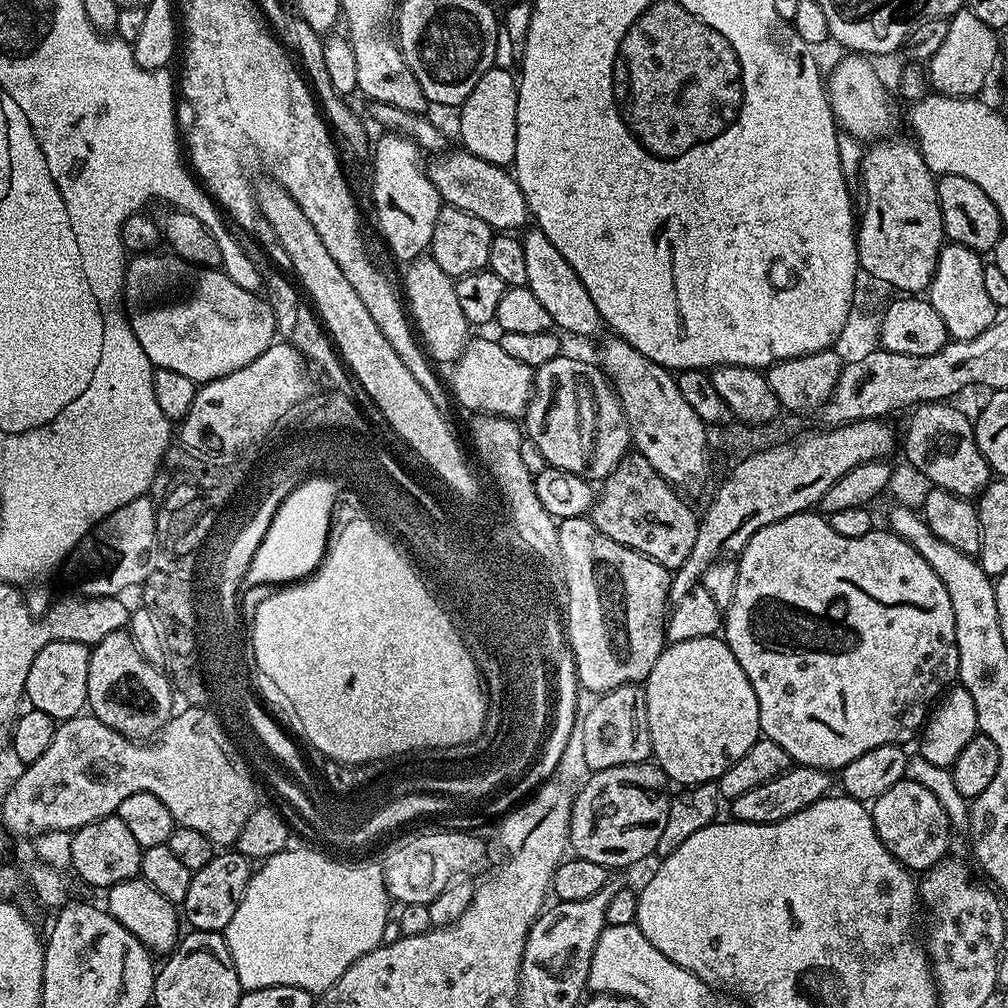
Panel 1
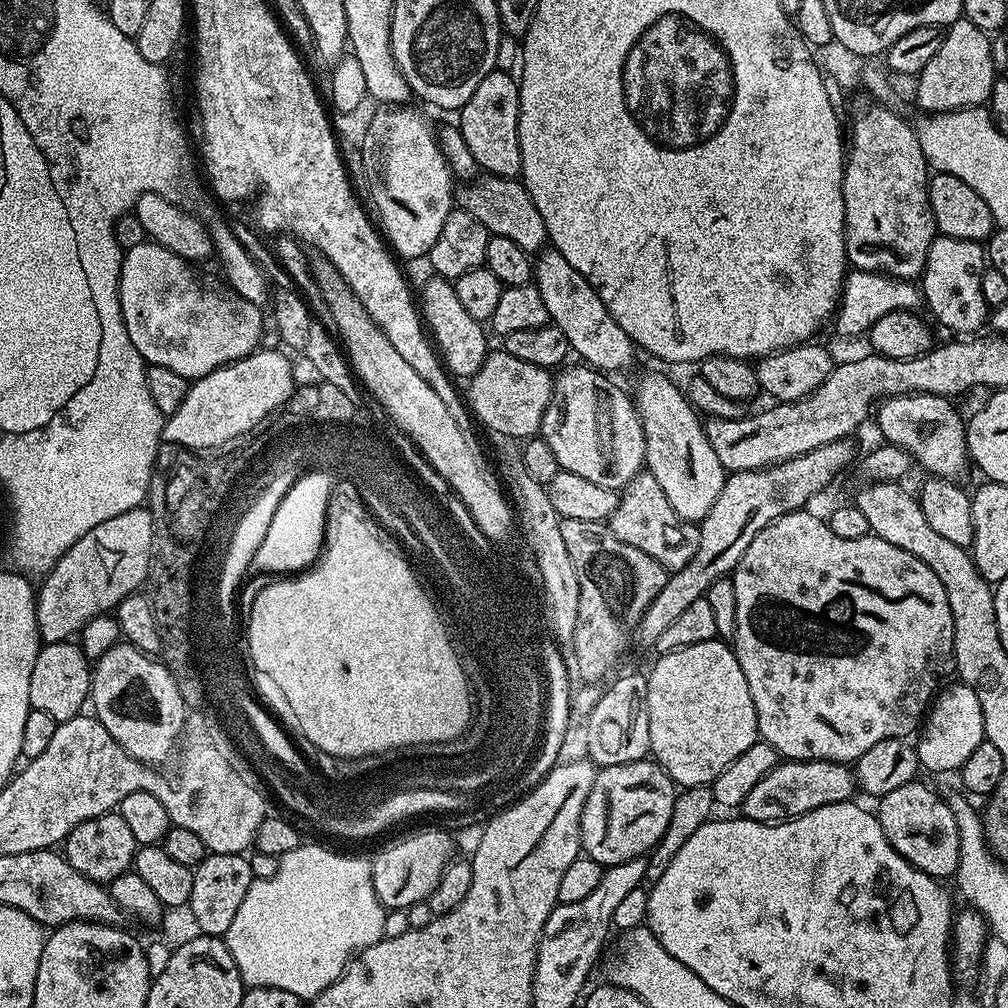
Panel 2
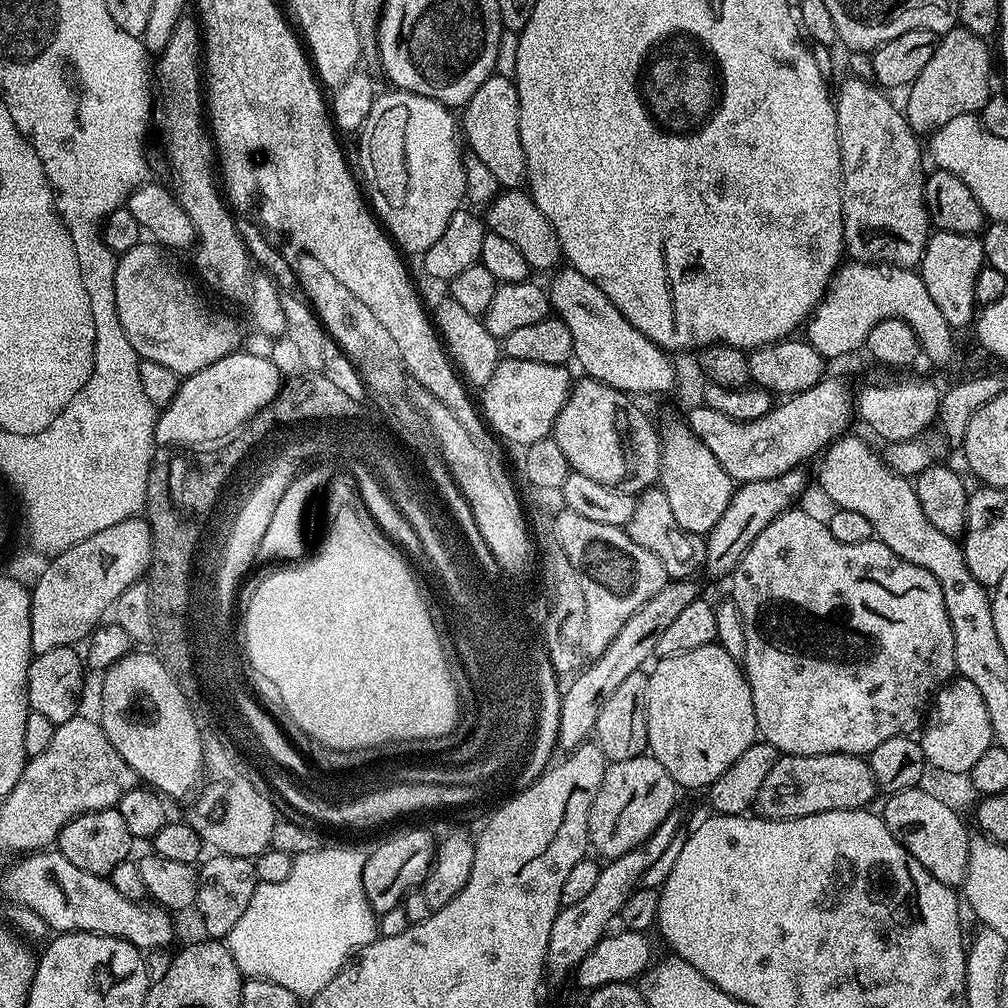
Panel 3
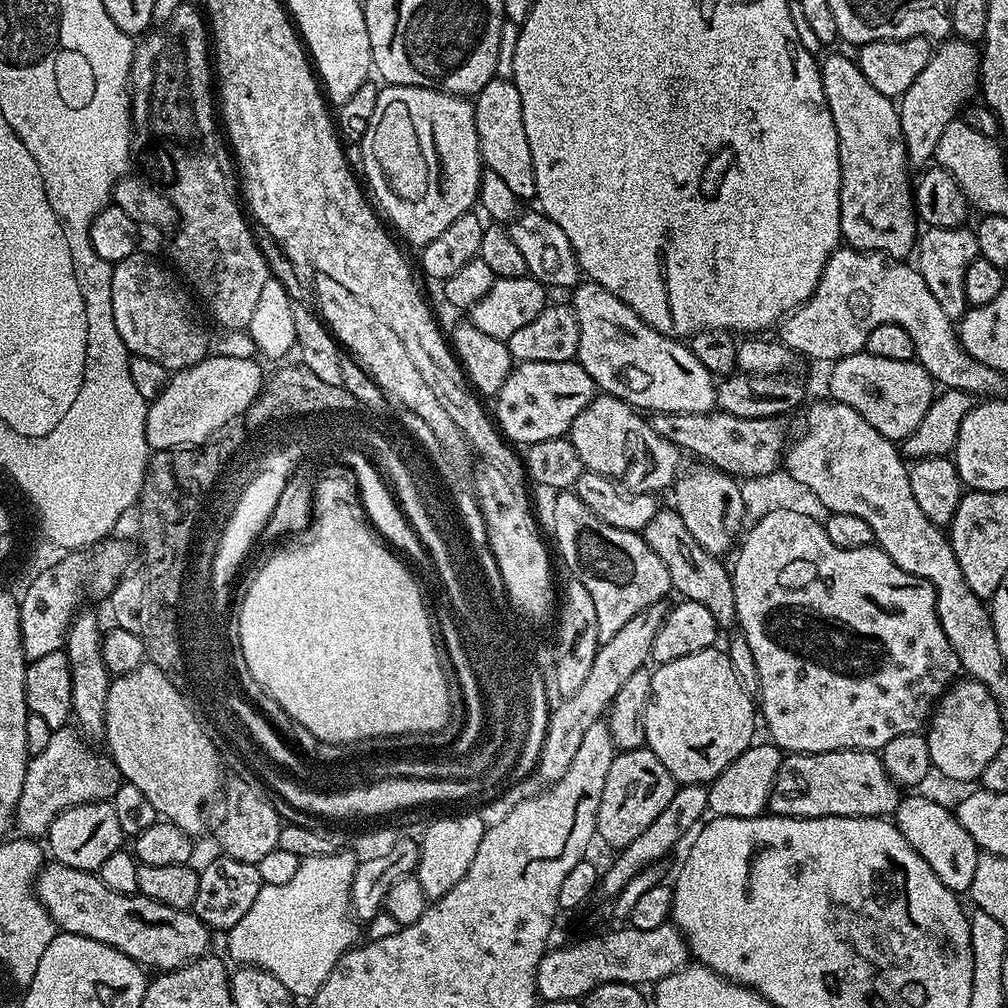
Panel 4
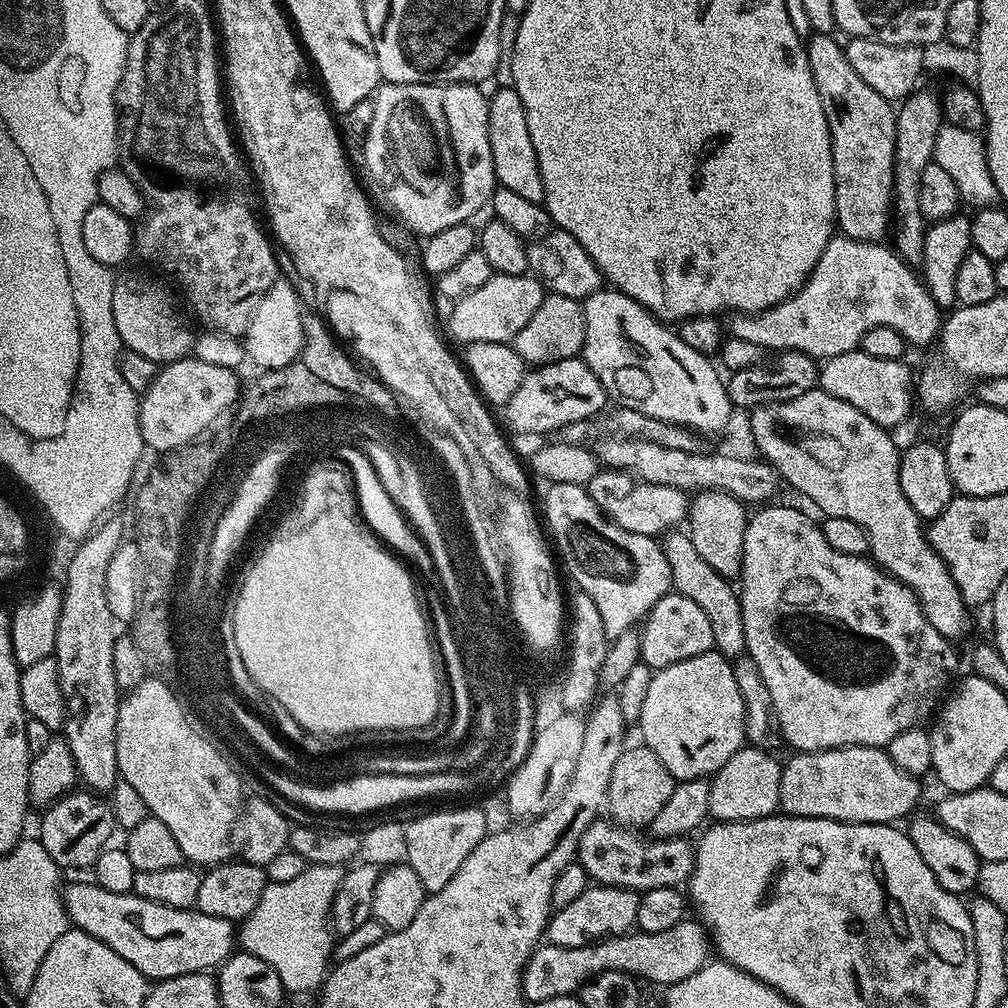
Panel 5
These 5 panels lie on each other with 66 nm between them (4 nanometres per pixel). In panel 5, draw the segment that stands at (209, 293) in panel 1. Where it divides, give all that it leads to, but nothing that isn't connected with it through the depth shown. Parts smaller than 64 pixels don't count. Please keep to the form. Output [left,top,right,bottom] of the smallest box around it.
[112,276,194,366]

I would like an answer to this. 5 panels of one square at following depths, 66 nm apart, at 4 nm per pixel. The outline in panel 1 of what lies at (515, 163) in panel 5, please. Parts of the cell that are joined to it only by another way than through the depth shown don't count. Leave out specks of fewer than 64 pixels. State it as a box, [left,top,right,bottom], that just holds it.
[459,66,518,166]

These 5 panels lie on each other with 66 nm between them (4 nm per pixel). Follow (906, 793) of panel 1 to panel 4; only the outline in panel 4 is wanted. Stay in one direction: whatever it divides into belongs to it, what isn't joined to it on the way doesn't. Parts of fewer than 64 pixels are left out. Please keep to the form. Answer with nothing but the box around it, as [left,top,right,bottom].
[894,794,982,894]

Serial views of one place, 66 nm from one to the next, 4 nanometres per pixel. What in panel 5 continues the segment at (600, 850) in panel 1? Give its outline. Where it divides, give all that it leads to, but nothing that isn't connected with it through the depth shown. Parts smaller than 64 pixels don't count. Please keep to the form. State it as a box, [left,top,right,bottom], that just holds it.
[606,746,677,829]

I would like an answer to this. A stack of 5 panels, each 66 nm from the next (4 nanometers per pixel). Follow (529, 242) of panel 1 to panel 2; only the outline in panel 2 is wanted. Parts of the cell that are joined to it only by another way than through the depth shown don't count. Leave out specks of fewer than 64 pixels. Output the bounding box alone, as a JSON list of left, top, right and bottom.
[534,246,638,374]

